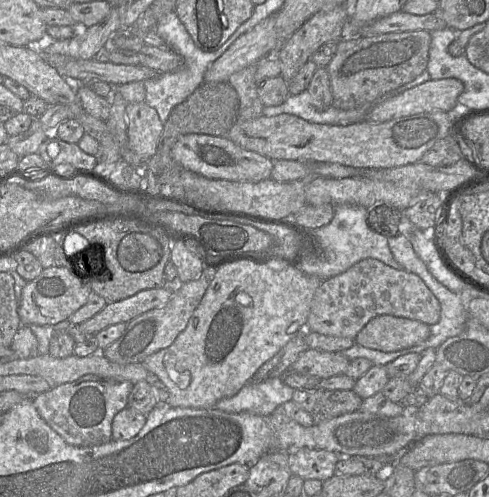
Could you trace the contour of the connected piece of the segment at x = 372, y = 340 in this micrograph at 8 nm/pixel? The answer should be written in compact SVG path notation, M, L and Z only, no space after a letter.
M393 315L372 318L356 335L357 344L383 352L394 352L424 342L430 335L430 325Z

